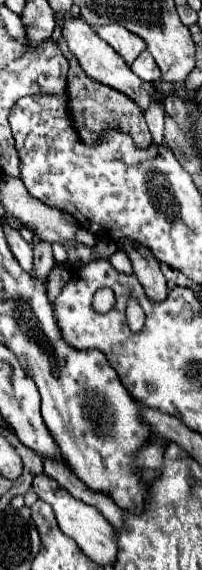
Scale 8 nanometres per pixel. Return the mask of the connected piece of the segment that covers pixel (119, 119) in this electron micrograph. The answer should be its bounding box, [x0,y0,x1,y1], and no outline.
[58,38,152,146]

